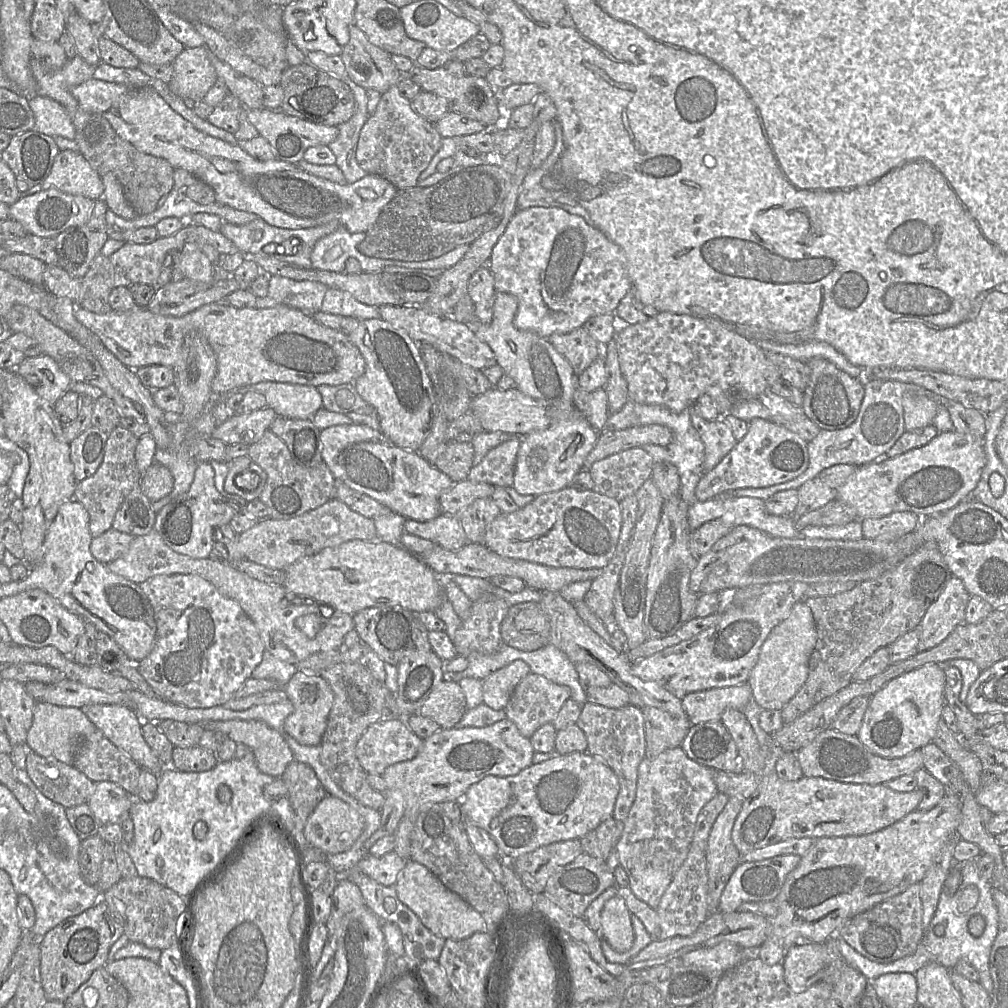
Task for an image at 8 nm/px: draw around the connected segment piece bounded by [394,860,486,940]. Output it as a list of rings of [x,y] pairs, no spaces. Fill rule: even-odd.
[[[408,860],[394,885],[400,901],[413,911],[422,924],[444,939],[462,940],[476,932],[486,932],[484,918],[458,894],[449,890],[427,867]]]

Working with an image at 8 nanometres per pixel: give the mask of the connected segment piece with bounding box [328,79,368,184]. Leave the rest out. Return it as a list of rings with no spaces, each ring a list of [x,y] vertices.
[[[347,79],[356,103],[353,116],[338,127],[338,136],[328,146],[336,157],[336,165],[342,171],[346,183],[352,184],[367,175],[359,166],[356,159],[356,150],[362,127],[367,118],[367,95],[366,89],[358,86],[352,80]]]

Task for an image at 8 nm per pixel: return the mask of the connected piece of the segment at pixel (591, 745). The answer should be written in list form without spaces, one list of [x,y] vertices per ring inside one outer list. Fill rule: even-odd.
[[[590,702],[582,705],[576,722],[587,739],[587,752],[603,760],[615,773],[619,781],[619,793],[614,806],[613,817],[616,827],[613,833],[613,847],[606,860],[613,872],[620,865],[616,843],[622,835],[624,822],[636,797],[638,767],[646,752],[646,738],[642,709],[628,704],[621,708],[607,708]]]

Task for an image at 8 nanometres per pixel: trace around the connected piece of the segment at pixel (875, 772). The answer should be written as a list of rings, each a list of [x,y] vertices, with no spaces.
[[[832,727],[824,730],[812,742],[797,751],[797,757],[804,776],[848,783],[883,784],[903,775],[914,774],[924,767],[920,750],[897,758],[882,757],[867,749],[857,735],[845,734]]]

